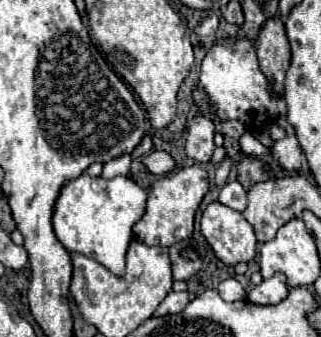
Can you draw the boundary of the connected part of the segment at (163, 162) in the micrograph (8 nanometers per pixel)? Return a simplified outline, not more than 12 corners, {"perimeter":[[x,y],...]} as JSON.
{"perimeter":[[150,152],[144,166],[164,176],[174,168],[168,152]]}

